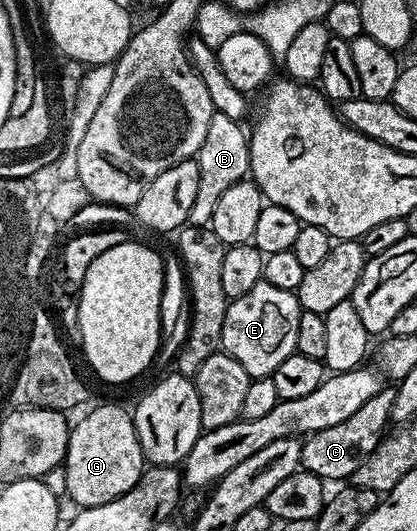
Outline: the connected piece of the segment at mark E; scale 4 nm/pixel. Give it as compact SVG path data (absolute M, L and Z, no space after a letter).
M262 279L256 286L252 286L252 290L248 290L248 294L244 294L244 298L236 298L227 303L221 351L236 358L236 362L240 362L244 370L248 370L251 378L273 377L276 366L280 366L280 362L284 362L284 358L288 358L296 350L296 325L300 322L302 312L295 293L279 290L277 286L272 286Z

